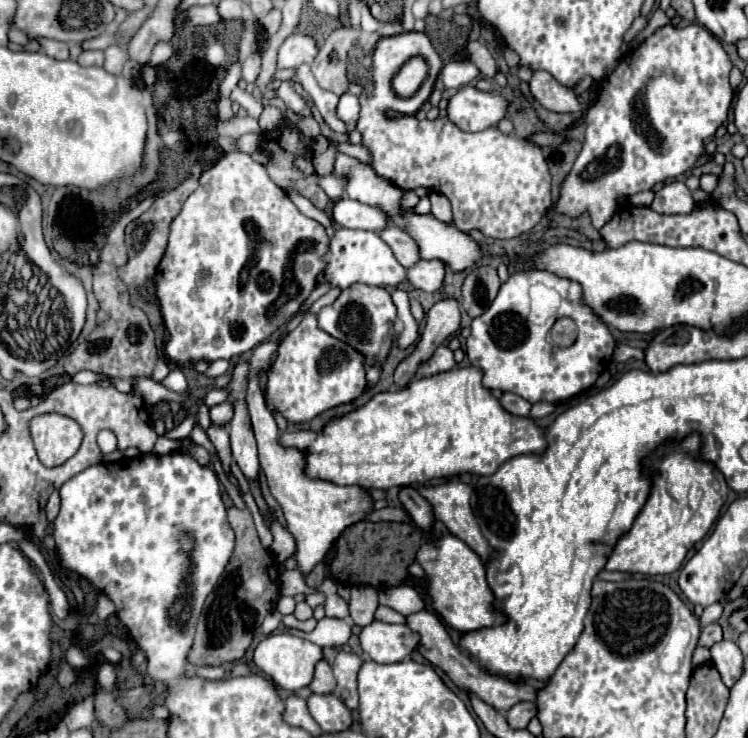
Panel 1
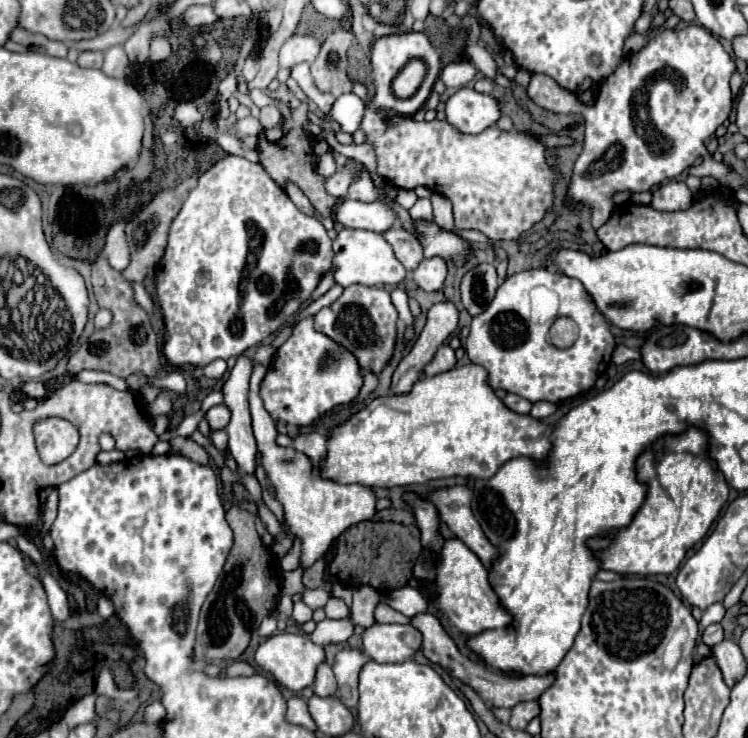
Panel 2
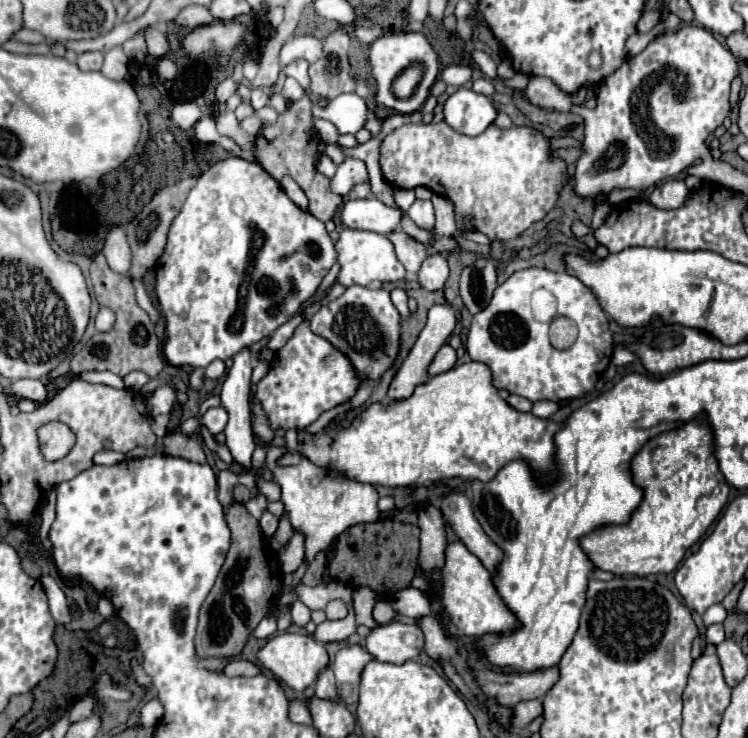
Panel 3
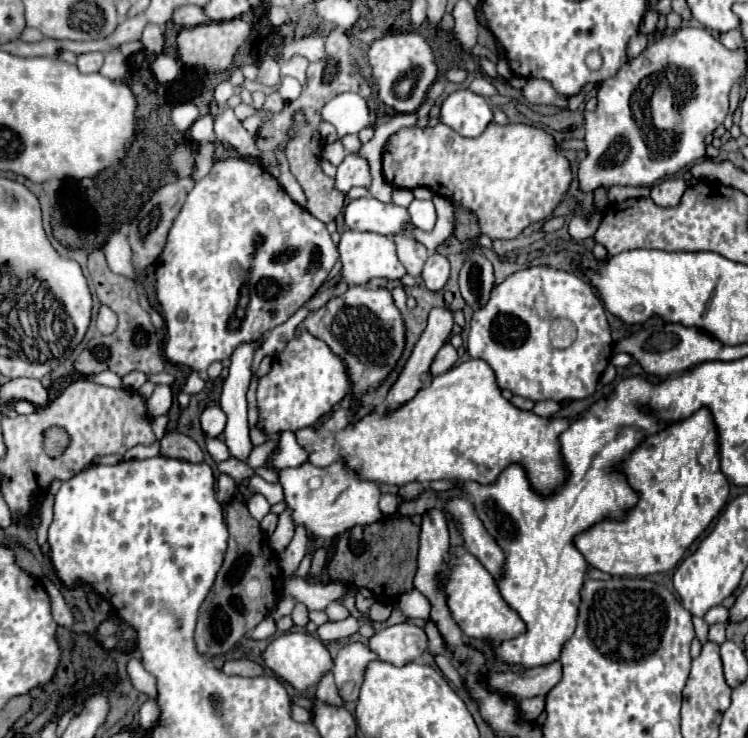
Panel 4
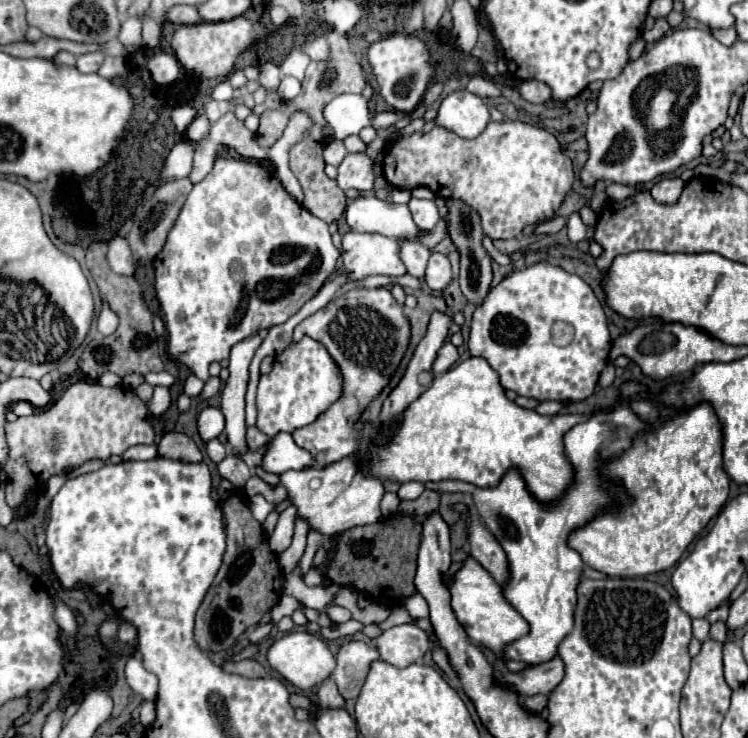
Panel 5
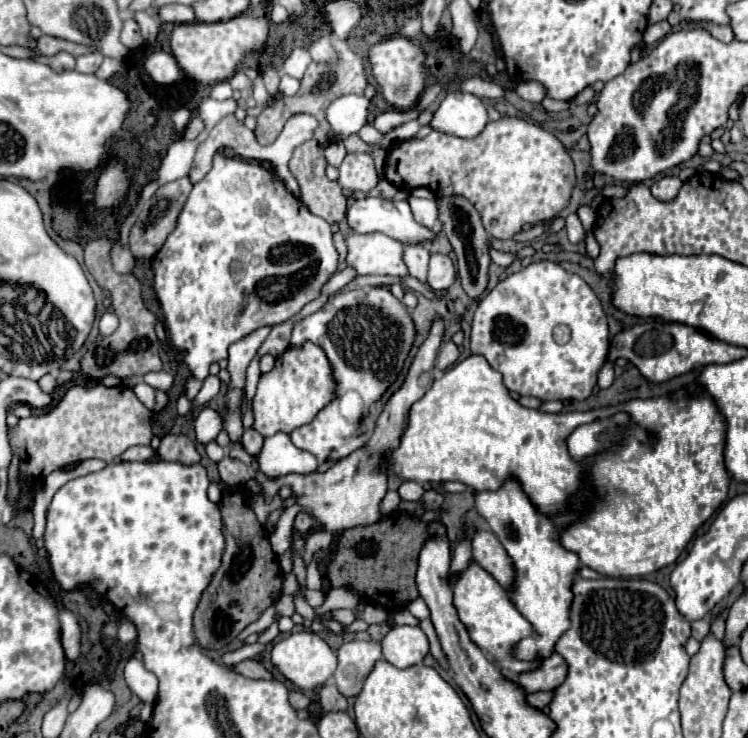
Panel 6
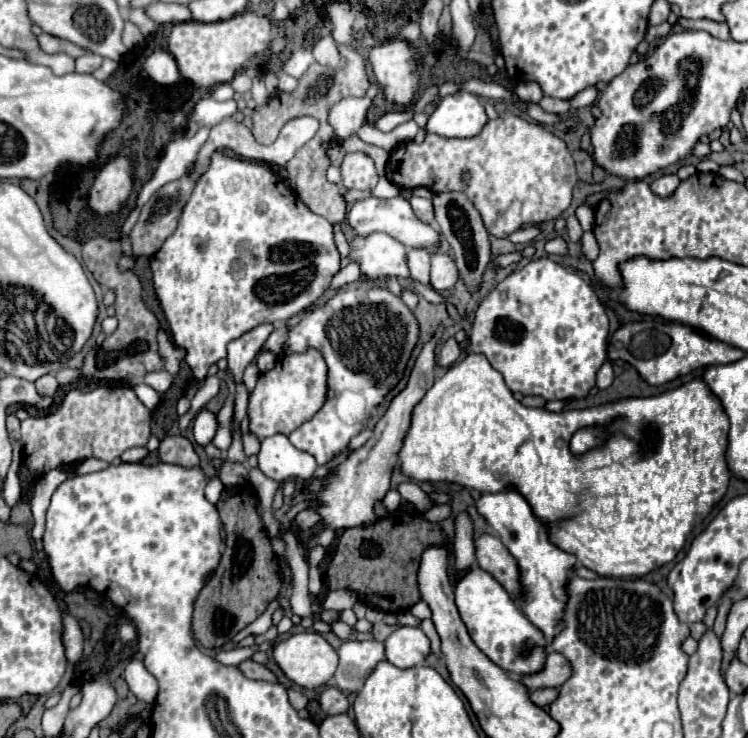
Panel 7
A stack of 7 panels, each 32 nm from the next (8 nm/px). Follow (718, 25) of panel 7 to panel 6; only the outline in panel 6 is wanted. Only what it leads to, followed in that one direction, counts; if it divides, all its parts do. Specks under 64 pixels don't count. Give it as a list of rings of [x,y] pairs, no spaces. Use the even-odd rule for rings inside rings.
[[[698,22],[704,30],[708,30],[714,38],[722,40],[722,42],[732,42],[732,28],[728,26],[718,26],[718,24],[712,24],[712,22]]]

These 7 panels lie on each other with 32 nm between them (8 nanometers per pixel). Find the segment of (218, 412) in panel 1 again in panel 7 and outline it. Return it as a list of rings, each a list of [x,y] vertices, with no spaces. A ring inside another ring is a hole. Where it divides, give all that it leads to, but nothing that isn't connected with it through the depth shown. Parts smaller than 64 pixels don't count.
[[[202,410],[196,420],[194,420],[194,440],[200,446],[206,446],[212,442],[214,432],[216,432],[216,416],[208,410]]]

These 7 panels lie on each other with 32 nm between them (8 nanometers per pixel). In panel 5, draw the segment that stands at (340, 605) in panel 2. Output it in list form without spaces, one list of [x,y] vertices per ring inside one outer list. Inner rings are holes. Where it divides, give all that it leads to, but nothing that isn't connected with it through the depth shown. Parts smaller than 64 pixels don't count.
[[[332,606],[332,608],[328,608],[328,616],[330,616],[330,620],[334,620],[334,622],[348,622],[348,620],[352,620],[352,614],[350,614],[350,610],[346,610],[346,608],[338,608],[338,606]]]

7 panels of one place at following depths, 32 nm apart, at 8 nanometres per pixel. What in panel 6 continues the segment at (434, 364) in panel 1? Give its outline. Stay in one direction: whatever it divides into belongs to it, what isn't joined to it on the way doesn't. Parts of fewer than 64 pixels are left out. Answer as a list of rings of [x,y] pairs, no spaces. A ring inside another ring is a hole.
[[[448,340],[446,344],[442,344],[440,352],[438,352],[438,358],[436,358],[436,368],[438,370],[446,370],[448,366],[452,366],[456,360],[458,360],[460,352],[458,352],[458,346],[456,346],[456,356],[454,356],[454,342]]]

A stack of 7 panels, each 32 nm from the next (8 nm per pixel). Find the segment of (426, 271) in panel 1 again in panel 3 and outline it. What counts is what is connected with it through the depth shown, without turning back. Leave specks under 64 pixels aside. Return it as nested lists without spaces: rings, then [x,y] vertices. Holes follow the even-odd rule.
[[[432,254],[424,260],[420,272],[418,272],[418,282],[426,290],[440,290],[444,282],[448,280],[448,262],[442,254]]]

